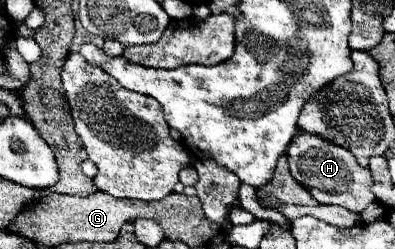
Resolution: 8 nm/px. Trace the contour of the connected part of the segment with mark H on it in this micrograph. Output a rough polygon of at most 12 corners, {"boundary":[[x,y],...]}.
{"boundary":[[299,132],[289,170],[319,204],[359,214],[377,202],[347,148]]}

